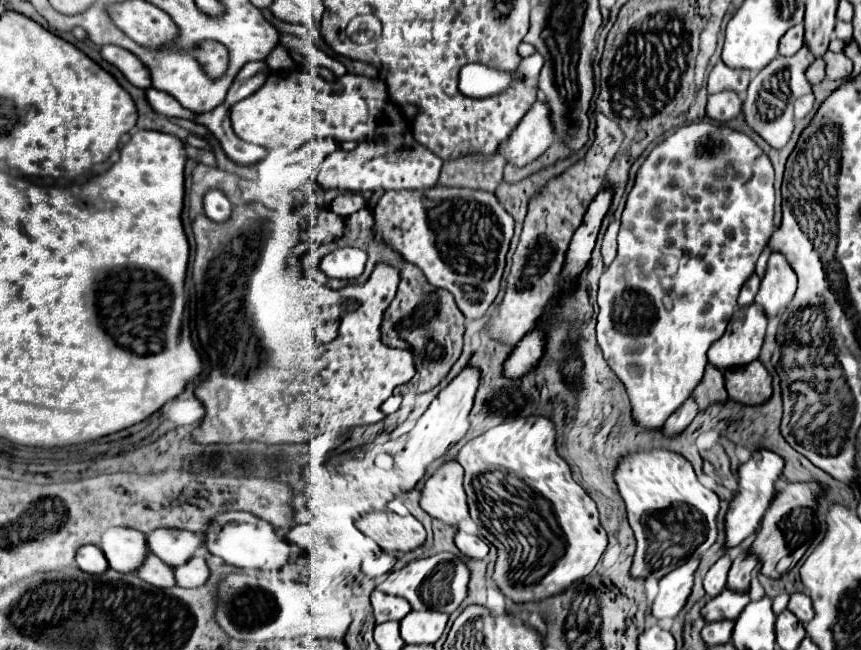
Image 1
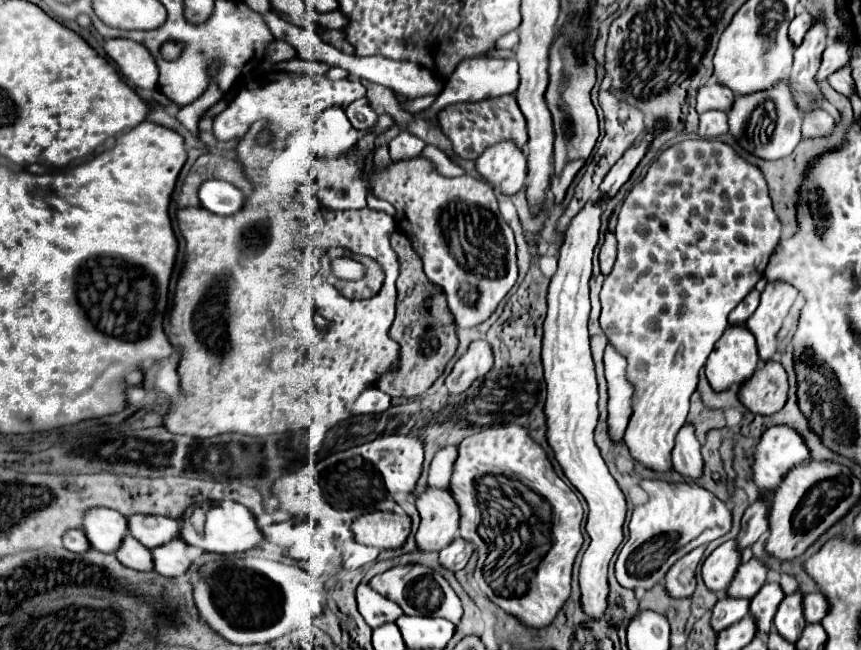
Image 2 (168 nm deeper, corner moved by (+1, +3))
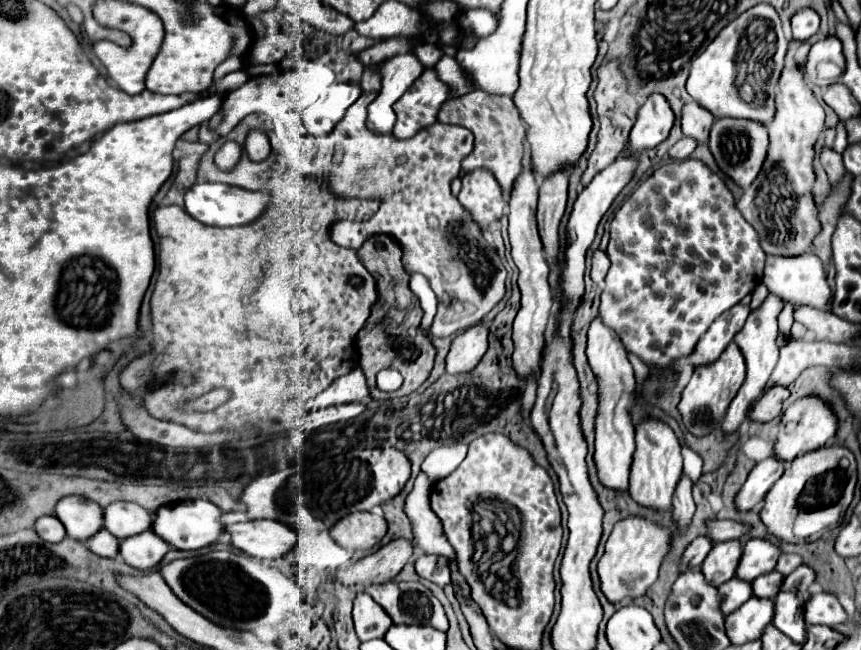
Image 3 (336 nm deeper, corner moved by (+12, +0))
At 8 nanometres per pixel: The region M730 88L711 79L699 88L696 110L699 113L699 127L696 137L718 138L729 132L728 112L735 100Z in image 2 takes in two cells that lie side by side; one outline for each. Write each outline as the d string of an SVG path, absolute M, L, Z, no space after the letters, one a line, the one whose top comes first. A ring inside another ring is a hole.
M708 80L708 83L700 87L697 93L697 113L701 114L711 109L718 109L721 112L730 111L735 96L730 88L721 85L718 80Z
M711 109L699 114L699 127L695 134L696 137L713 139L726 132L729 132L728 112Z

